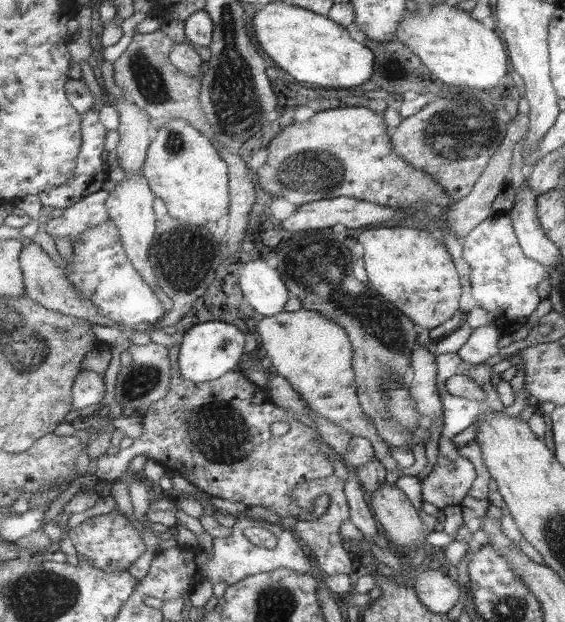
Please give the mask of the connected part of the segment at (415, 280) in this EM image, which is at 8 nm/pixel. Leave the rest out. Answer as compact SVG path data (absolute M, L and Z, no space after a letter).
M401 226L371 228L371 230L365 230L359 238L359 242L365 244L365 262L367 262L365 268L369 270L369 278L373 282L373 286L377 288L379 294L383 294L399 310L403 310L403 314L407 314L407 317L419 329L438 328L441 324L453 319L460 308L461 294L465 292L459 272L455 268L455 262L449 254L447 246L439 238L427 230Z

